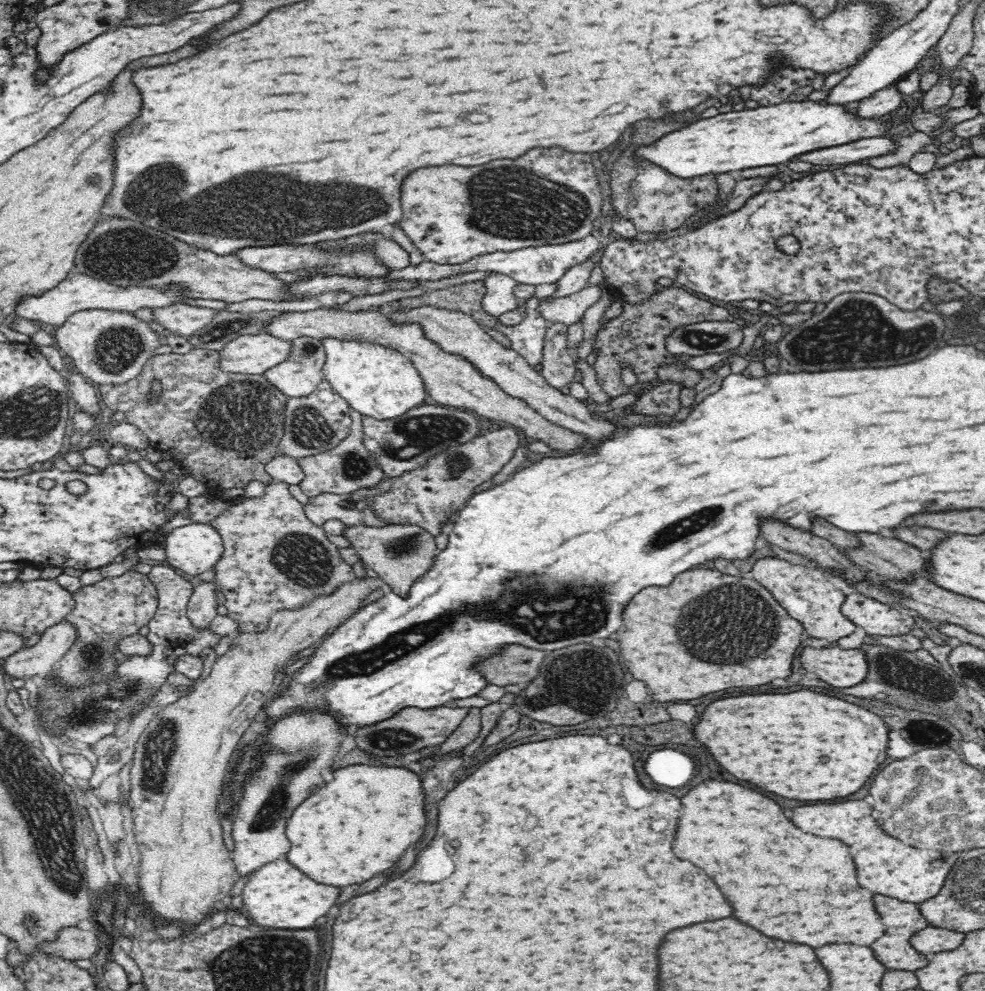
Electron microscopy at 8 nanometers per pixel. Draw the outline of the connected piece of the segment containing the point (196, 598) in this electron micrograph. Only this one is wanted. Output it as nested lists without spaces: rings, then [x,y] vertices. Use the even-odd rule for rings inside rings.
[[[196,582],[187,604],[187,615],[195,628],[209,628],[210,622],[217,615],[217,601],[214,582]]]

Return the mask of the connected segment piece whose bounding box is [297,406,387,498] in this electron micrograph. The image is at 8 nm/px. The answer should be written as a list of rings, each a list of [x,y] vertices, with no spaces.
[[[350,406],[350,432],[344,440],[338,443],[336,448],[331,448],[326,452],[319,452],[314,456],[305,456],[297,459],[300,468],[304,471],[304,478],[299,482],[302,492],[314,498],[319,494],[329,492],[332,494],[343,494],[345,497],[359,488],[371,487],[382,478],[387,477],[379,467],[378,460],[372,456],[363,445],[363,416]]]

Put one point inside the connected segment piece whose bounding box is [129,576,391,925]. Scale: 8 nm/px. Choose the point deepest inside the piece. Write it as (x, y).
(185, 870)

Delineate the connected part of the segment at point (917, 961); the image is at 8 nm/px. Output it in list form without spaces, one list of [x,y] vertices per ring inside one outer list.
[[[874,896],[874,904],[878,908],[878,914],[882,914],[882,918],[886,920],[886,934],[876,940],[872,944],[874,948],[874,954],[876,958],[886,966],[886,968],[892,968],[892,970],[918,970],[918,968],[924,968],[928,964],[926,956],[916,952],[912,946],[910,946],[910,938],[914,936],[912,932],[918,932],[918,930],[924,930],[928,926],[926,918],[922,916],[922,912],[918,910],[916,904],[906,904],[906,902],[900,902],[900,900],[894,900],[894,898],[888,898],[888,896]]]

